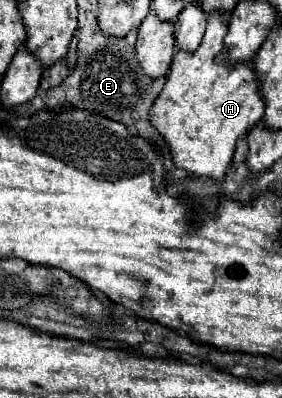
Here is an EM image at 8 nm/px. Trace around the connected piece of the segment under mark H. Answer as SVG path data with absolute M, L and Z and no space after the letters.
M209 16L207 32L201 46L187 56L177 52L169 68L167 84L157 96L149 120L169 142L173 162L197 176L209 176L217 182L225 178L231 164L235 142L241 134L259 124L265 114L265 102L259 92L259 78L253 64L239 68L223 68L215 60L223 52L223 36L227 34L225 16Z

